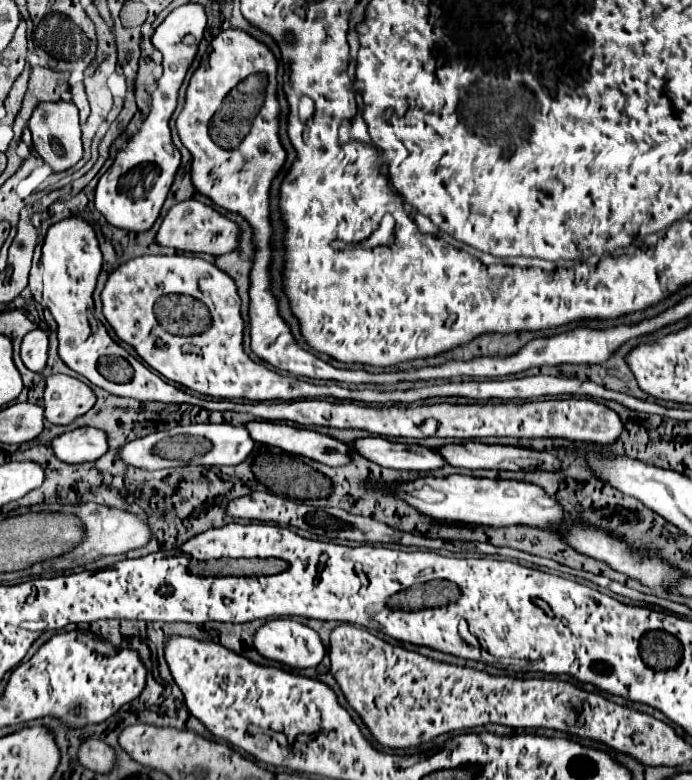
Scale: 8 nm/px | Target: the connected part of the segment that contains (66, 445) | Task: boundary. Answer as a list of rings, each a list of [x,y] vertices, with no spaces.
[[[79,427],[75,431],[57,435],[51,441],[53,455],[69,465],[95,461],[107,453],[107,435],[95,427]]]

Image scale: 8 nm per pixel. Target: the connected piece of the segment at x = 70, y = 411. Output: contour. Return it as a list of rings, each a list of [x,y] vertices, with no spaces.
[[[49,375],[43,399],[45,419],[55,425],[69,425],[95,405],[91,387],[69,375]]]

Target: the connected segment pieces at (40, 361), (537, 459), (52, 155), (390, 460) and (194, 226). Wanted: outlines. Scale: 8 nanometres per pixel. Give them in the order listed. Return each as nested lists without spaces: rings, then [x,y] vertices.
[[[35,329],[25,335],[21,345],[21,359],[27,369],[35,373],[43,373],[47,365],[47,351],[49,351],[49,339],[45,331]]]
[[[479,441],[449,443],[445,447],[439,447],[437,453],[445,457],[447,465],[465,469],[561,469],[561,463],[547,451],[535,453],[521,447],[485,445]]]
[[[57,101],[57,103],[41,103],[33,111],[29,119],[29,129],[33,133],[33,149],[39,153],[39,157],[53,169],[53,171],[65,171],[73,167],[83,157],[81,147],[81,129],[79,129],[79,111],[75,103]]]
[[[365,437],[353,443],[353,451],[381,467],[431,471],[443,467],[443,459],[429,447],[411,443],[393,443],[383,437]]]
[[[191,199],[191,201],[177,203],[175,207],[169,209],[169,213],[165,215],[159,227],[157,243],[179,251],[187,251],[187,253],[207,253],[207,255],[219,257],[219,255],[235,253],[239,249],[239,235],[241,235],[241,229],[237,223],[233,223],[219,211],[211,209],[209,205],[203,205],[201,201]]]

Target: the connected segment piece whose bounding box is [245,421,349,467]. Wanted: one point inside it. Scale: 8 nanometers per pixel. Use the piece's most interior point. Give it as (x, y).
(296, 440)

